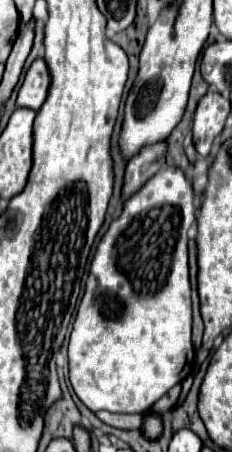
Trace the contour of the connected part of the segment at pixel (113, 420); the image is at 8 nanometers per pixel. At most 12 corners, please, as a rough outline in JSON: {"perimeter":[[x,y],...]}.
{"perimeter":[[97,412],[113,428],[131,430],[133,414]]}

